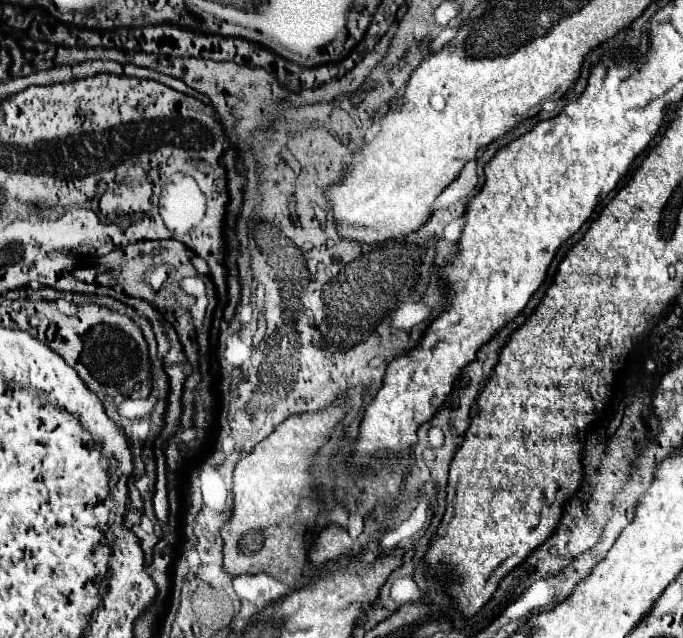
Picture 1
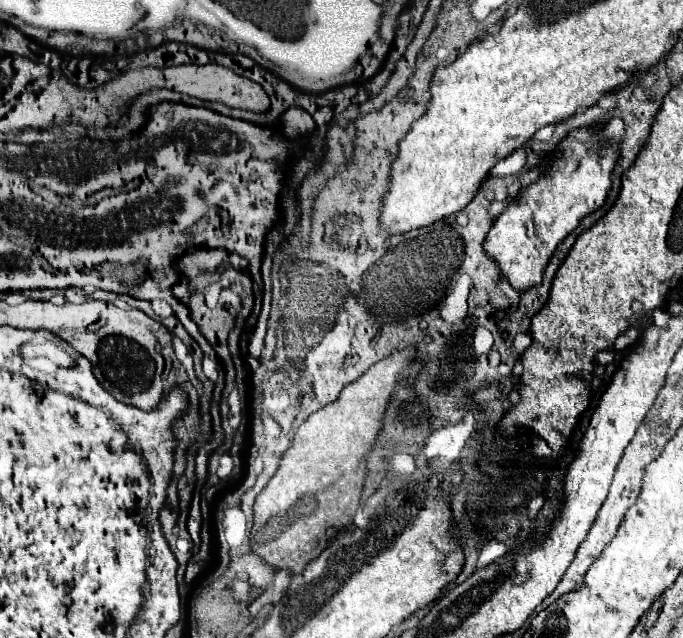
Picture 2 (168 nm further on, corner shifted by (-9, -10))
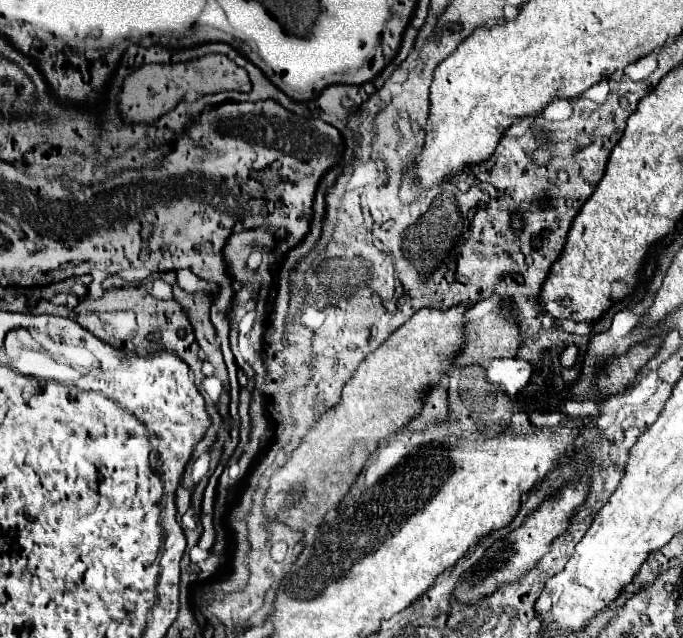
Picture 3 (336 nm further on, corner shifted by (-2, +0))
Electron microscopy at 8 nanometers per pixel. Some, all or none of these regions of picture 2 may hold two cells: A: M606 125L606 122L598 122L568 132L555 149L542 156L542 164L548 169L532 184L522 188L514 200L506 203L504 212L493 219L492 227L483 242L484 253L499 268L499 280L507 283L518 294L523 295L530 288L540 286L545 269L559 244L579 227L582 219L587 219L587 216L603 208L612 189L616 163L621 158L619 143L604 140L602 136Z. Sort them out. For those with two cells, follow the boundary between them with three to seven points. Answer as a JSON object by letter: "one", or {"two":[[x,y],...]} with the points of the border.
{"A":"one"}

